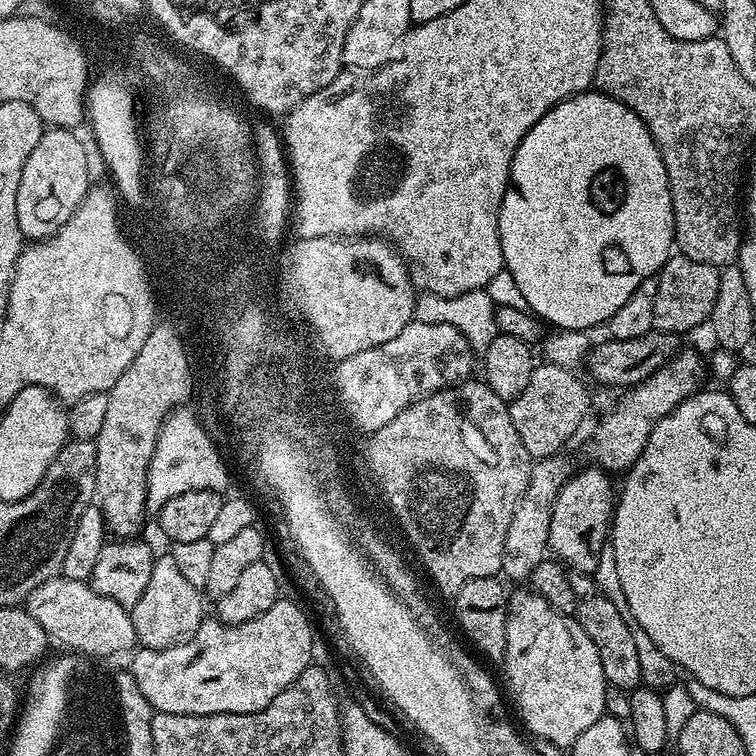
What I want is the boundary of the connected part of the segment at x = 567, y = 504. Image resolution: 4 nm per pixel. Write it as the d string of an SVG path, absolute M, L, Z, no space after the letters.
M599 466L573 471L562 486L554 510L550 514L549 549L572 572L592 574L598 570L598 560L610 540L612 514L614 511L613 477Z

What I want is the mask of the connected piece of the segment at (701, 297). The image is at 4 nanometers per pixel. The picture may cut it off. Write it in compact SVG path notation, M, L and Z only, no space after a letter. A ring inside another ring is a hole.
M679 254L669 256L655 277L658 294L654 294L653 329L657 332L685 334L691 328L707 321L714 310L714 298L718 298L718 278L720 269L706 262L694 262Z

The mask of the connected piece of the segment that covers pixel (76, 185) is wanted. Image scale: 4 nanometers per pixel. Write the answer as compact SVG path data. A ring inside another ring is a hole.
M49 127L38 138L38 146L34 146L30 158L26 158L26 166L22 166L22 182L18 182L18 226L25 241L35 242L53 236L78 210L88 193L88 152L76 135L66 128Z

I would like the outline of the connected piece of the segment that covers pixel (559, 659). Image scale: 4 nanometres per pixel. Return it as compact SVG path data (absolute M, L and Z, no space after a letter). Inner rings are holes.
M513 591L508 597L506 650L502 667L508 675L512 700L520 711L519 723L524 723L538 739L548 744L557 744L564 750L571 749L572 743L586 730L590 730L590 726L594 726L600 716L605 715L604 703L609 683L602 674L602 658L598 658L598 649L594 642L590 642L590 634L582 630L575 615L555 612L550 602L534 591Z

